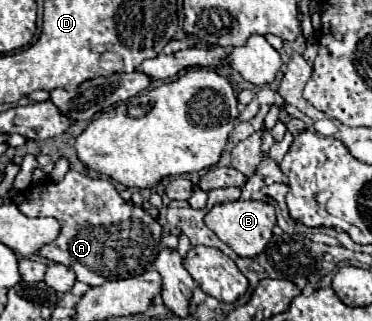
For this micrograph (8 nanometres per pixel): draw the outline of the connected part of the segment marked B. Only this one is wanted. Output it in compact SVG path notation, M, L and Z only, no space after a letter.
M226 201L220 205L214 205L206 217L204 223L222 239L236 255L240 257L256 257L266 243L272 237L272 227L276 225L276 213L274 207L266 201Z

